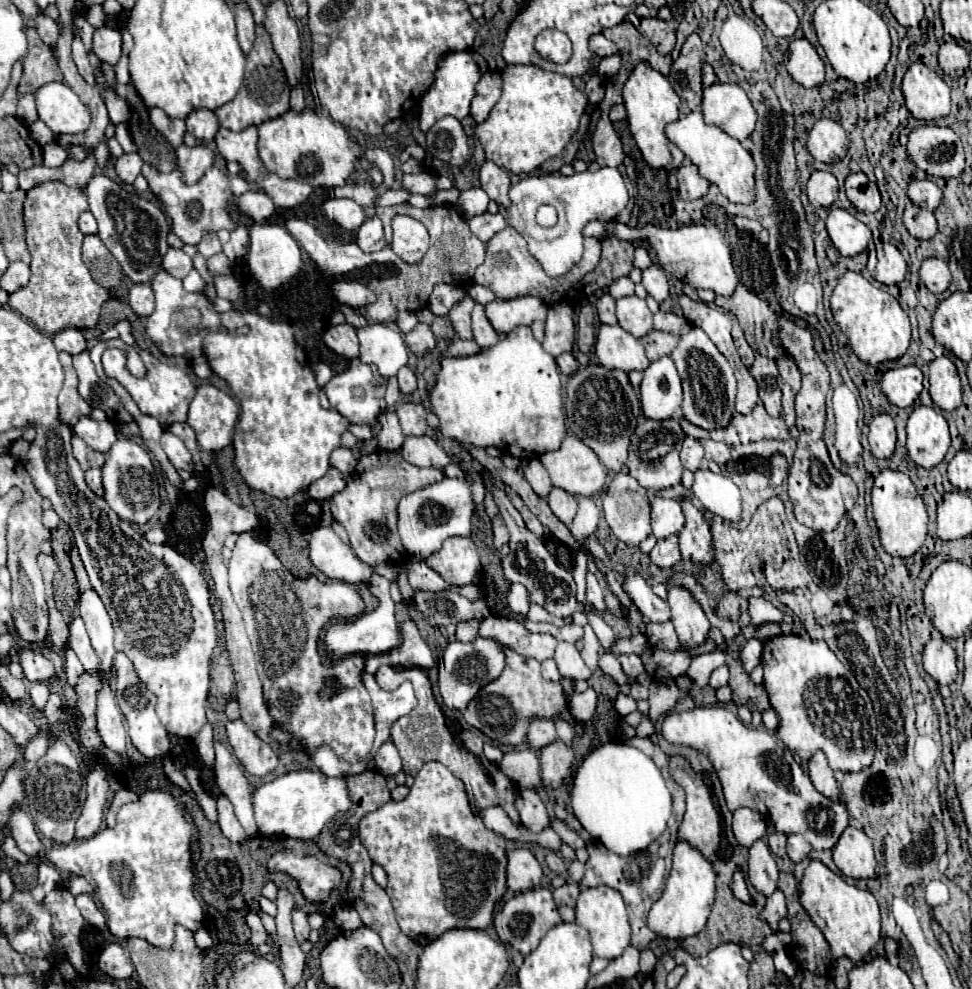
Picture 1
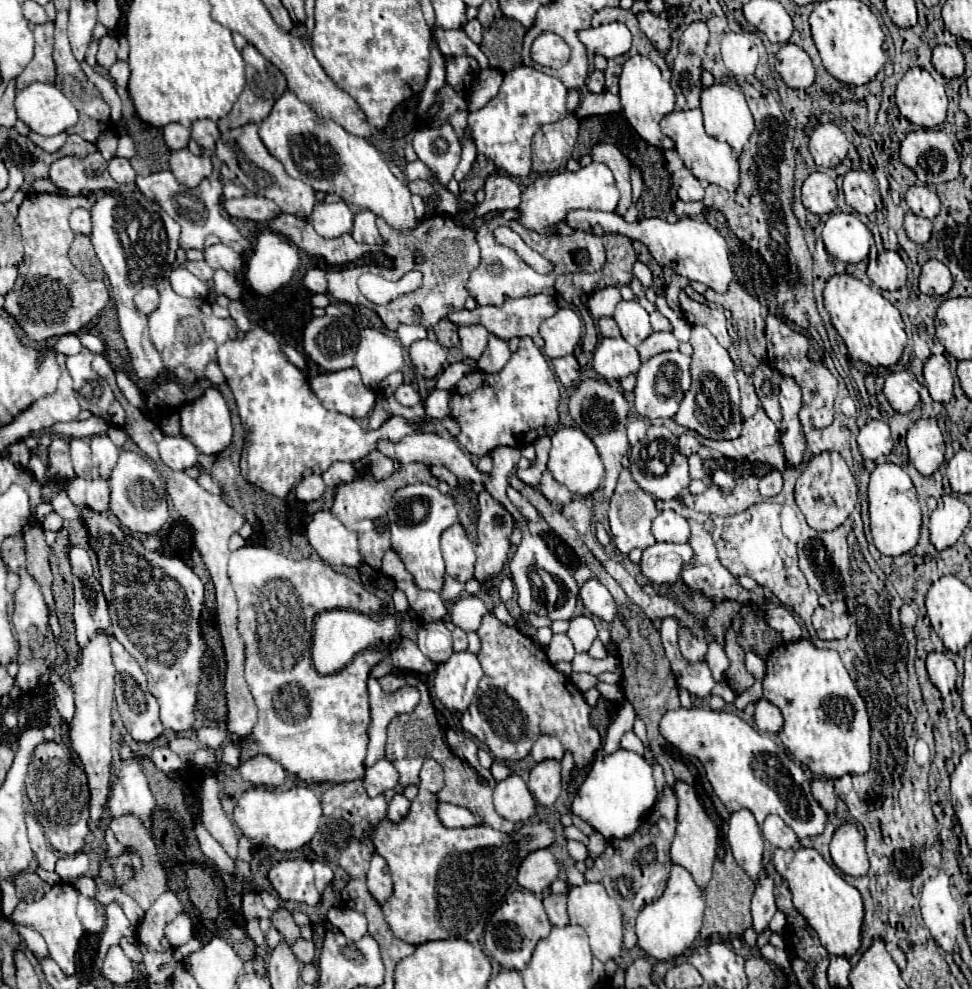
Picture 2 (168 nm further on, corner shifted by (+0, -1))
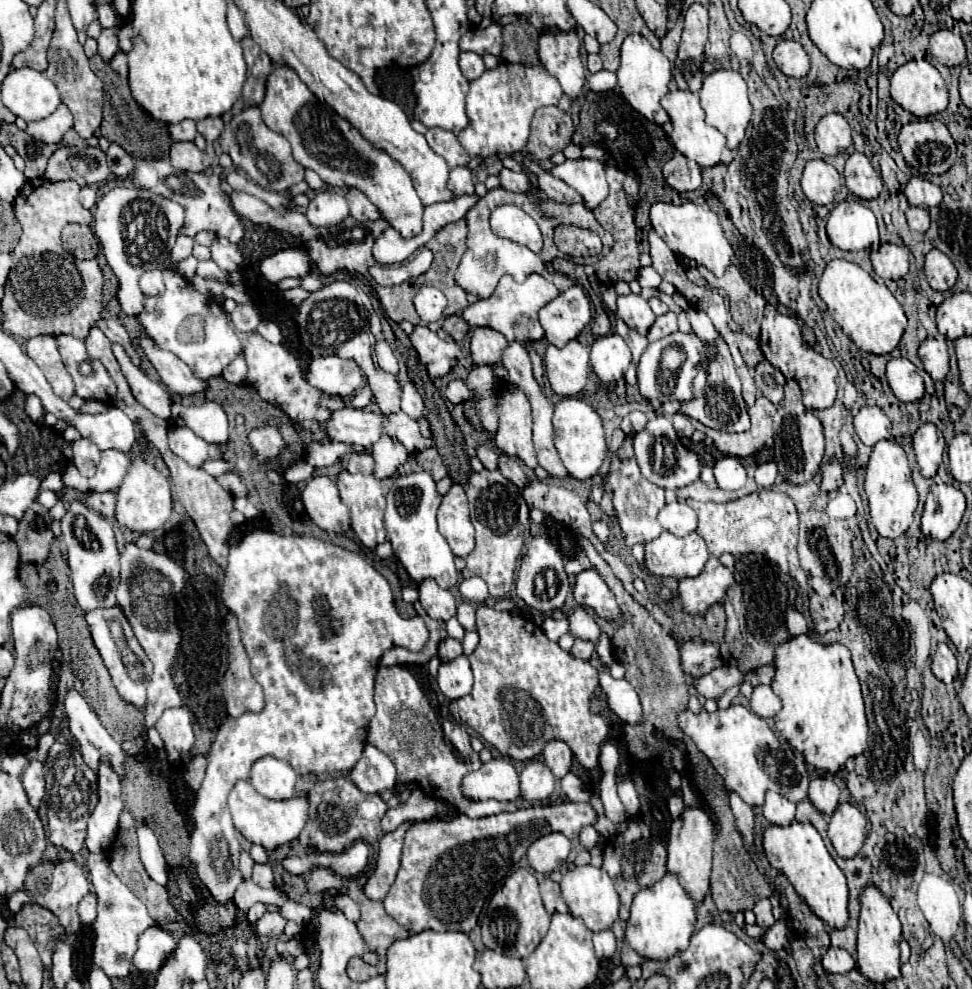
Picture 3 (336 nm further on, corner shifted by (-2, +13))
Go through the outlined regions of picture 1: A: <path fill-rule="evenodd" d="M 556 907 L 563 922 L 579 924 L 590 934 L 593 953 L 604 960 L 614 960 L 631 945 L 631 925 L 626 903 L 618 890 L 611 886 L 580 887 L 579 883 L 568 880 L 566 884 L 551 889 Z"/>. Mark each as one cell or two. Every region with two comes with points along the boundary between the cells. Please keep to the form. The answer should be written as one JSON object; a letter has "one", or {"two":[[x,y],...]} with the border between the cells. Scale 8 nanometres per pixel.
{"A":{"two":[[580,887],[575,904],[575,922]]}}

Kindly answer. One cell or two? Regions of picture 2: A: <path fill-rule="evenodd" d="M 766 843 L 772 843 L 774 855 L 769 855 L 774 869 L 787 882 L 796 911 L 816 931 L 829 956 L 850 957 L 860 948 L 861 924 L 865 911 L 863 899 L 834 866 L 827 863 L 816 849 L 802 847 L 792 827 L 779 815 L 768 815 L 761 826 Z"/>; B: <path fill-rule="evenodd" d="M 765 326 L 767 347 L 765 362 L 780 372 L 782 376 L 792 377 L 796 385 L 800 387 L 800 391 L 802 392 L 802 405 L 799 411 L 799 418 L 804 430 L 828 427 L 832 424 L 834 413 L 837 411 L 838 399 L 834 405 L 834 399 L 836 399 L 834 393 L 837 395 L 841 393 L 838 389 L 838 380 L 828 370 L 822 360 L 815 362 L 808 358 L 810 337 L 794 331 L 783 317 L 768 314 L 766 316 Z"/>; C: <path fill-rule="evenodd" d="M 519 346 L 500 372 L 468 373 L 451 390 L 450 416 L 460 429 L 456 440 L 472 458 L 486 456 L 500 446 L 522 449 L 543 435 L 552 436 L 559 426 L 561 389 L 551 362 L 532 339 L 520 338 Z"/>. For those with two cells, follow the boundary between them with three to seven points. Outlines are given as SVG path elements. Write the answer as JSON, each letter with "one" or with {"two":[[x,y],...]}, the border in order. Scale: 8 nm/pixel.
{"A":{"two":[[799,845],[792,848],[775,847],[772,849]]},"B":"one","C":"one"}

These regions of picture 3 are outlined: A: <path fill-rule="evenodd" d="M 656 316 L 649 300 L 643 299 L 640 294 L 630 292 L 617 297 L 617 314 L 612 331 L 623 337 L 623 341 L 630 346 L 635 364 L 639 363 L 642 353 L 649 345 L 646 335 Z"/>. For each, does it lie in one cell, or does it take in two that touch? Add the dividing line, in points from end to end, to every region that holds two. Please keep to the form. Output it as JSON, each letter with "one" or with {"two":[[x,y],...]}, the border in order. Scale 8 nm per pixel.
{"A":{"two":[[616,314],[631,328],[645,336]]}}

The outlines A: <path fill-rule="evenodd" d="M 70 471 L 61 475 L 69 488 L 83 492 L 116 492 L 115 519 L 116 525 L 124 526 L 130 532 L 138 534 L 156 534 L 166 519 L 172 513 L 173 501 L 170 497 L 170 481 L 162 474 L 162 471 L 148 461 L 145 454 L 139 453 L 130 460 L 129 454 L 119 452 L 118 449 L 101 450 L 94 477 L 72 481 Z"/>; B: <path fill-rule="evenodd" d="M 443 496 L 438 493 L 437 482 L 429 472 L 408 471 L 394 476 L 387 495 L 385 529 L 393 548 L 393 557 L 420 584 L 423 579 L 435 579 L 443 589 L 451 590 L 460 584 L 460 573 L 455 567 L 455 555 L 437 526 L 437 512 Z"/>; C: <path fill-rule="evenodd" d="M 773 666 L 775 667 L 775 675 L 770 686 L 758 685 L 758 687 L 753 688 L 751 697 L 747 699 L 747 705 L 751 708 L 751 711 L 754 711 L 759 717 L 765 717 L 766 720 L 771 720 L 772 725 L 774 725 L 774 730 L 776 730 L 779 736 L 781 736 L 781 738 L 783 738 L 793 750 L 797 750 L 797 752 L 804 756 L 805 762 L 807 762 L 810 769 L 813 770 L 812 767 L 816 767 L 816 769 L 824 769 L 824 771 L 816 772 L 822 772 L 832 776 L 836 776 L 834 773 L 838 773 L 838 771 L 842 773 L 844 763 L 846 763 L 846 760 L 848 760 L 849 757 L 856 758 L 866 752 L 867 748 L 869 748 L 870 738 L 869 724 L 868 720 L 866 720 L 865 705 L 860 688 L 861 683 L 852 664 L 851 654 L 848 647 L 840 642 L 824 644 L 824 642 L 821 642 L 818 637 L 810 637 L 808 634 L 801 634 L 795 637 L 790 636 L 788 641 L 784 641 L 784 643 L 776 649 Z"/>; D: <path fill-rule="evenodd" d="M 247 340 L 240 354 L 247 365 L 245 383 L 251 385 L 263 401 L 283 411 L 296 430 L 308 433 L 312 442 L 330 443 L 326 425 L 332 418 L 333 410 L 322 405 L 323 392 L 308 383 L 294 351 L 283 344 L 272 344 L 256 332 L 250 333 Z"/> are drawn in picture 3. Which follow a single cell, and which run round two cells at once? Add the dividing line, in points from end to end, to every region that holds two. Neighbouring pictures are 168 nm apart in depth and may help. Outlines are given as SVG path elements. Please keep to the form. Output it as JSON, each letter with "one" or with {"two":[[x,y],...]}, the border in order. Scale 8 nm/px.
{"A":{"two":[[131,460],[124,476],[116,492]]},"B":"one","C":{"two":[[770,686],[781,703],[781,708],[771,720]]},"D":"one"}

